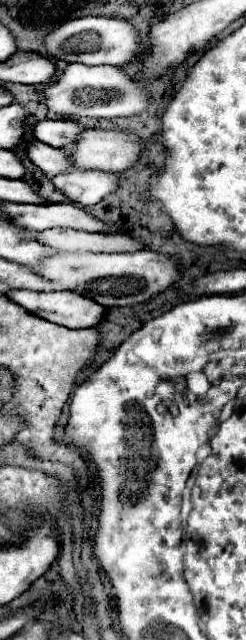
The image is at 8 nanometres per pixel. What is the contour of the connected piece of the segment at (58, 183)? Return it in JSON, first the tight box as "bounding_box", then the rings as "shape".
{"bounding_box":[53,170,123,206],"shape":[[[73,170],[53,178],[57,190],[61,190],[69,200],[91,206],[101,202],[105,196],[117,190],[123,174],[109,174],[101,170]]]}

